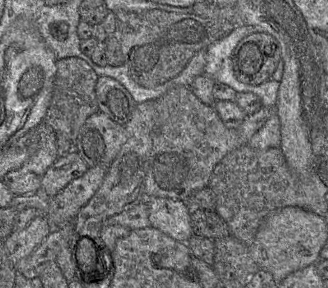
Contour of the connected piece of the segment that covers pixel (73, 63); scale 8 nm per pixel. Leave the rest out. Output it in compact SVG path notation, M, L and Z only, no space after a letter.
M77 57L57 60L56 68L53 94L44 122L55 133L62 133L74 142L86 119L99 112L95 95L95 86L99 76L84 60Z

